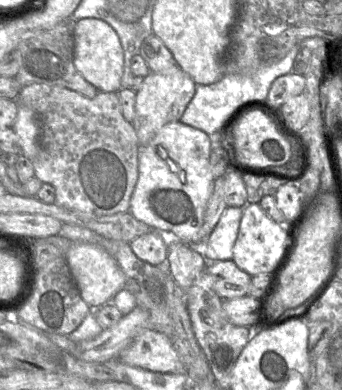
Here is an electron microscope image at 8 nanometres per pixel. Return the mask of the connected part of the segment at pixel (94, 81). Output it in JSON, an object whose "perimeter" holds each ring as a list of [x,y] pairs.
{"perimeter":[[[83,18],[74,28],[74,66],[99,92],[119,92],[123,75],[124,52],[116,31],[105,21]]]}

